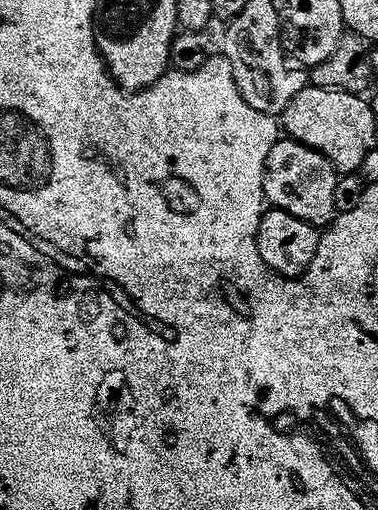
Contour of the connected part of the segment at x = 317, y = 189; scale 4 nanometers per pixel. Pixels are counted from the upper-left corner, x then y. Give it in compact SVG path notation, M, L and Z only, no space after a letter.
M288 137L278 138L277 144L265 162L265 198L278 211L291 213L299 221L307 221L313 227L325 229L337 218L335 189L339 172L323 153Z

